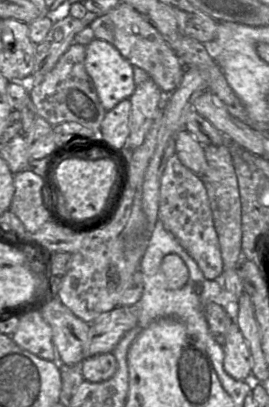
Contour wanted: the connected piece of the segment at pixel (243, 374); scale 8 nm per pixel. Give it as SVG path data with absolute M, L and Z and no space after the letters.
M236 322L229 329L223 351L223 366L226 373L236 380L250 380L252 358Z

